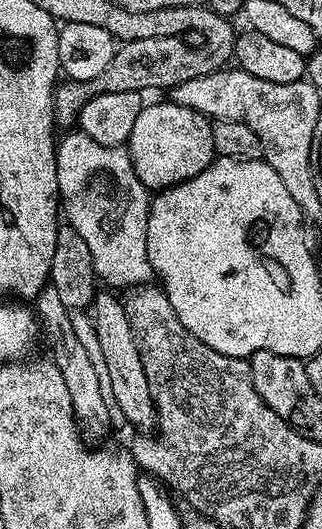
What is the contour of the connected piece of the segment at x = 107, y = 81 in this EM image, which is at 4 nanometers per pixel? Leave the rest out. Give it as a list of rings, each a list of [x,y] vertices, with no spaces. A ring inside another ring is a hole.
[[[208,56],[198,58],[198,64],[178,64],[178,68],[112,68],[106,66],[106,70],[95,76],[93,80],[65,79],[63,82],[57,83],[56,90],[52,93],[52,119],[57,129],[68,130],[79,121],[83,107],[92,98],[103,92],[136,91],[144,94],[147,93],[147,88],[171,90],[177,88],[182,82],[190,82],[191,79],[204,77],[220,69],[217,64],[208,64]],[[184,66],[186,66],[186,74],[184,74]]]

